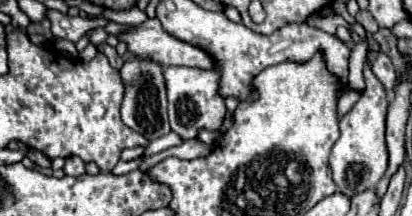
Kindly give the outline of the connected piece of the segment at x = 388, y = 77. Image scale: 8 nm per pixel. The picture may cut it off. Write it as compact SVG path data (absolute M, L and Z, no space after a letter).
M378 54L372 62L372 72L376 74L376 78L384 84L384 88L390 92L396 86L396 70L390 62L390 58L386 54Z

